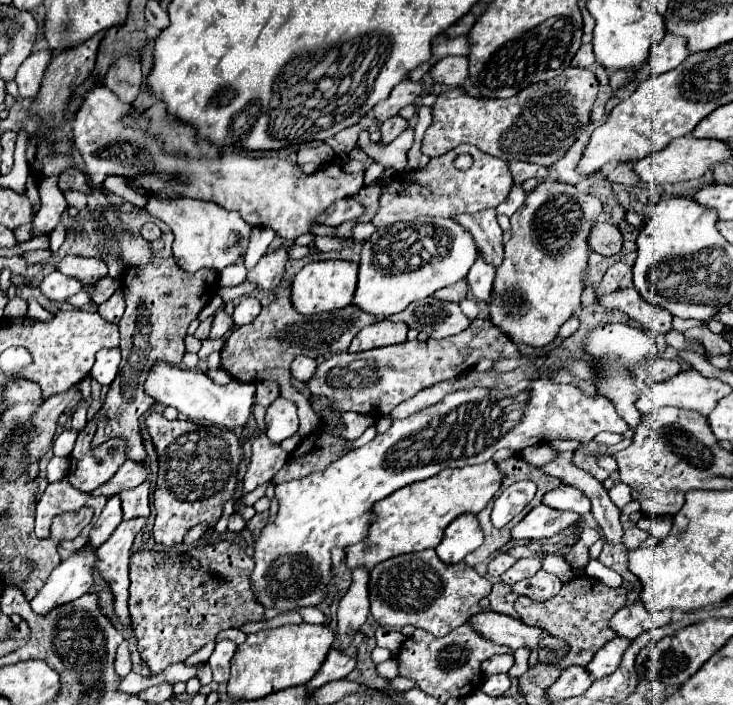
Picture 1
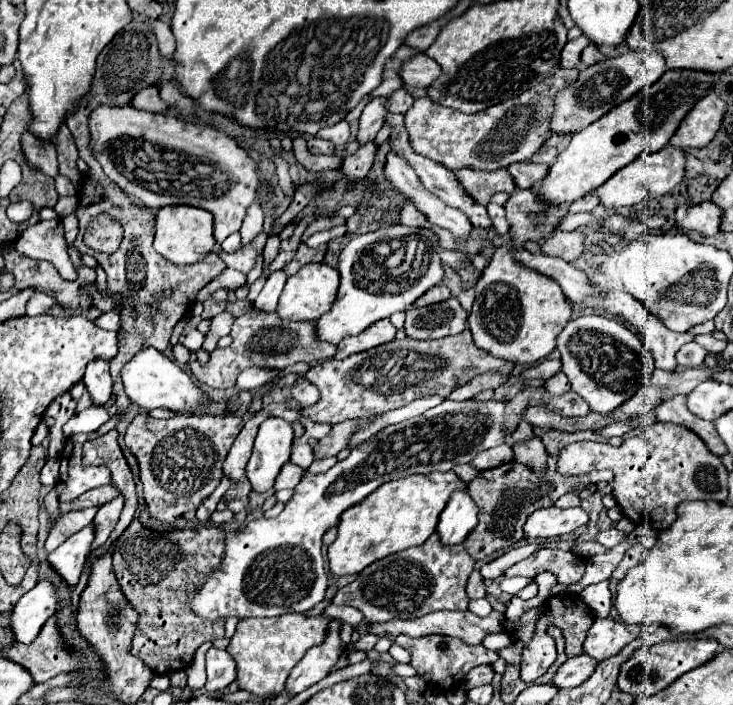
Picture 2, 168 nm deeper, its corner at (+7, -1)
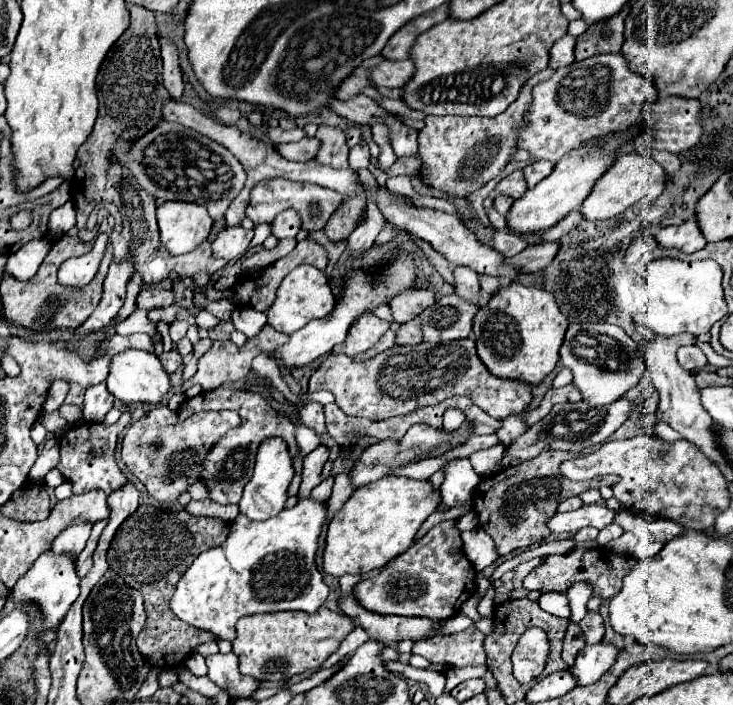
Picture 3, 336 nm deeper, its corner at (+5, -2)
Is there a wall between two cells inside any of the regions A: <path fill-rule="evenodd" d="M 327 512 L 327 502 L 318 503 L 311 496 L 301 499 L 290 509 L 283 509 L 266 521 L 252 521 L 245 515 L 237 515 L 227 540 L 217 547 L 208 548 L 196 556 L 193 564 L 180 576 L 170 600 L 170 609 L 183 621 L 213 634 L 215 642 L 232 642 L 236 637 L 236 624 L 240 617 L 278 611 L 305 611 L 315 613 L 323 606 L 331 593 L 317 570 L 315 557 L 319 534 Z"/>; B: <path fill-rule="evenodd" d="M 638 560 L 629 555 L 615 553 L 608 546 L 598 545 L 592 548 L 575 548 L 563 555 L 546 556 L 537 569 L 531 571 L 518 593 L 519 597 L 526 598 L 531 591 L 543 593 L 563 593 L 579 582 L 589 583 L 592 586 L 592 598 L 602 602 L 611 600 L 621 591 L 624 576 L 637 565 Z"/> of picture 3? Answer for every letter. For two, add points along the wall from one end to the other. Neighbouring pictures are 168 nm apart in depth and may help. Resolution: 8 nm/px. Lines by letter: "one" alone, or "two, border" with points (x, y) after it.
A: one
B: one

